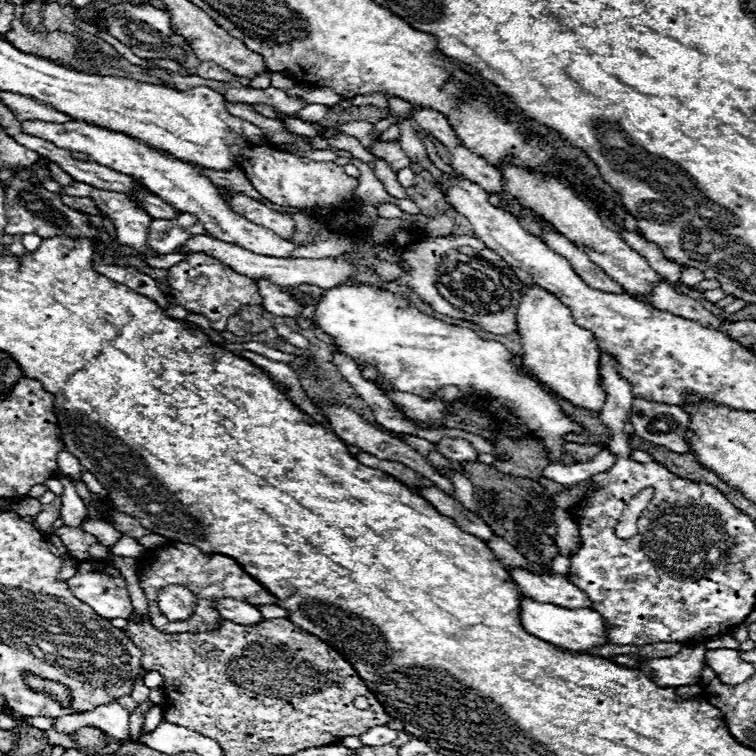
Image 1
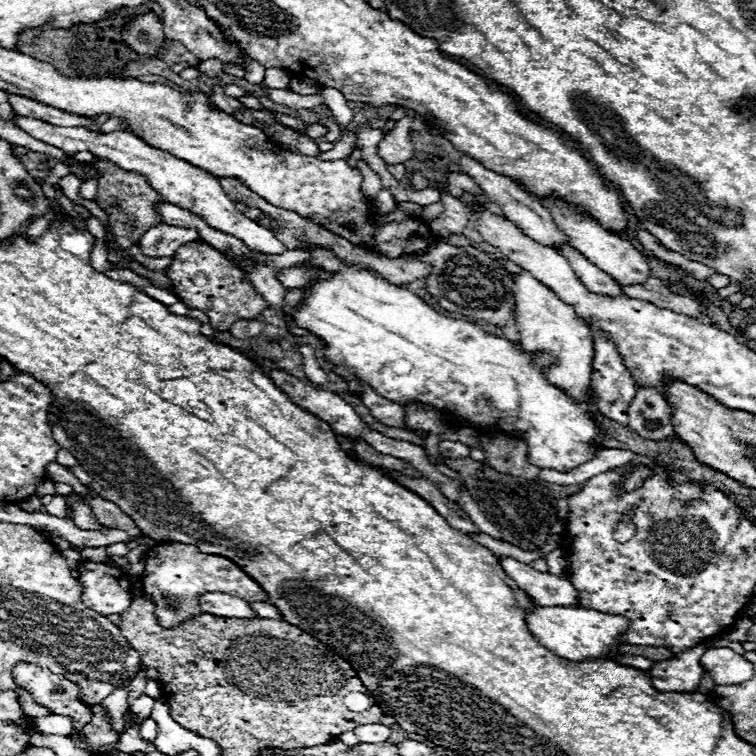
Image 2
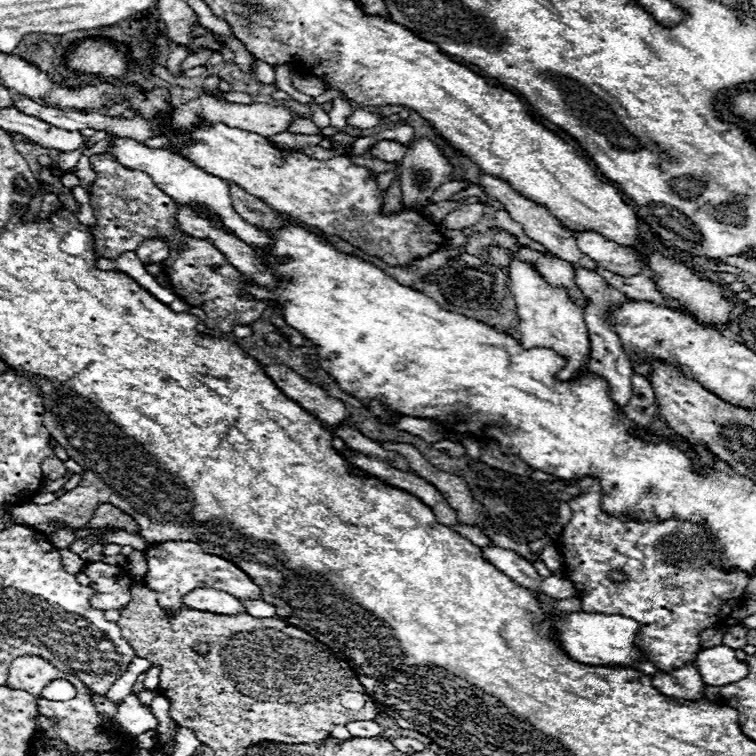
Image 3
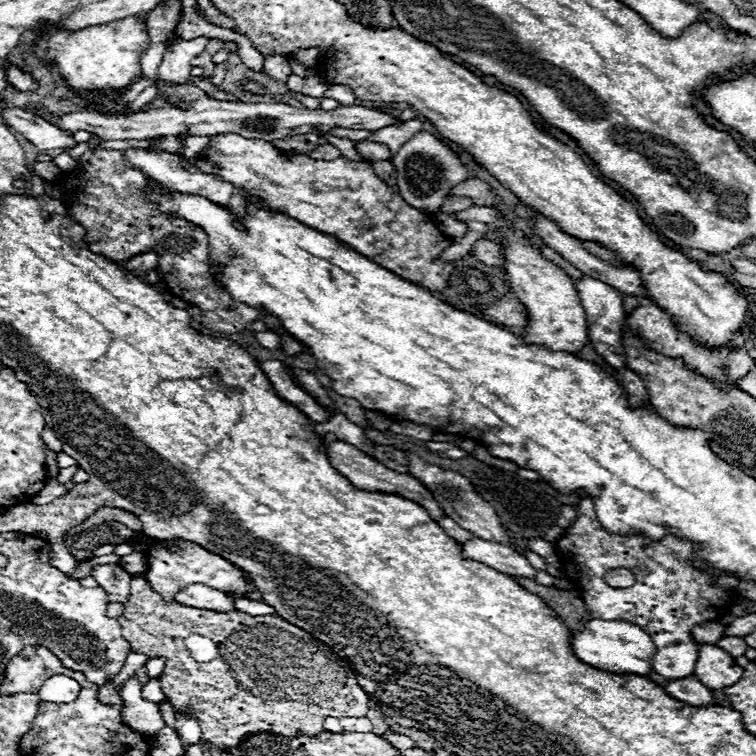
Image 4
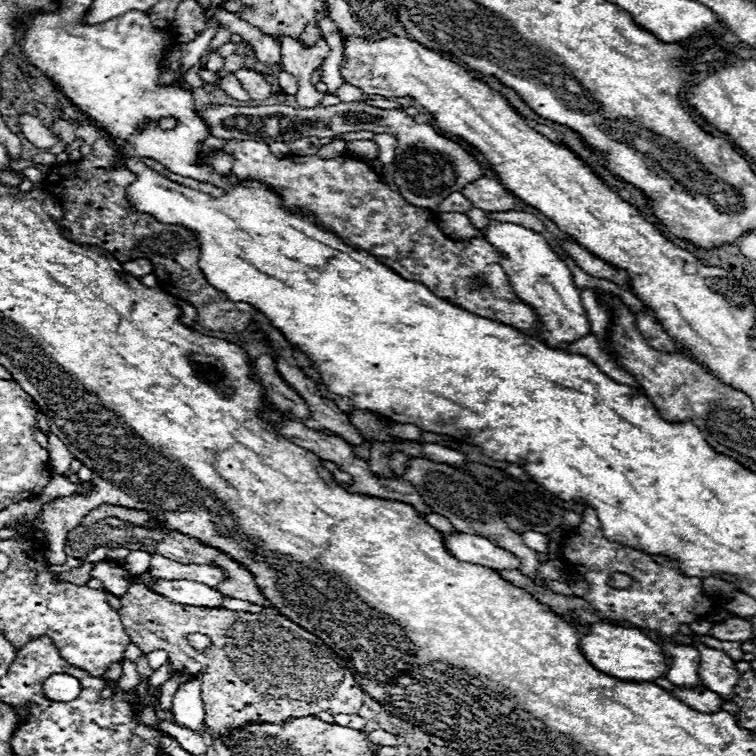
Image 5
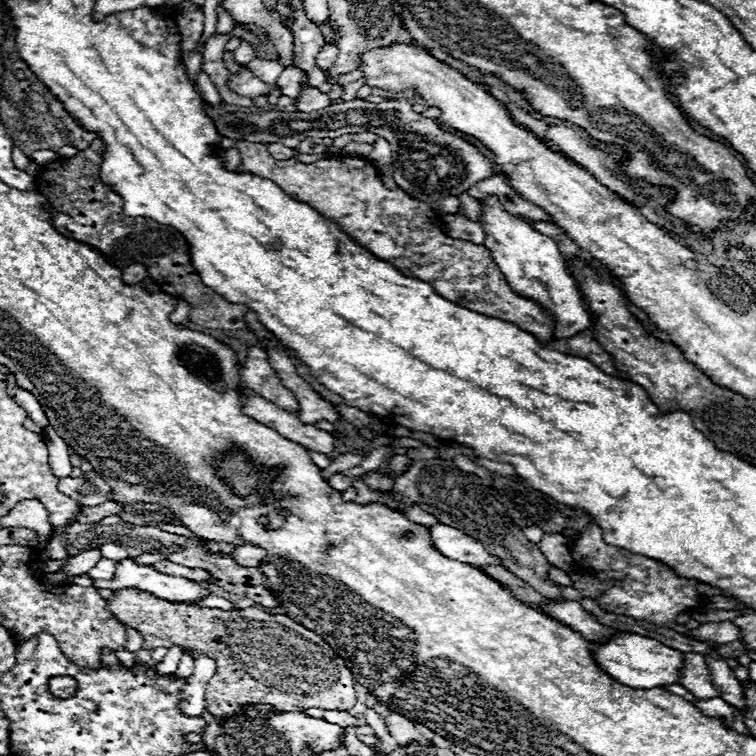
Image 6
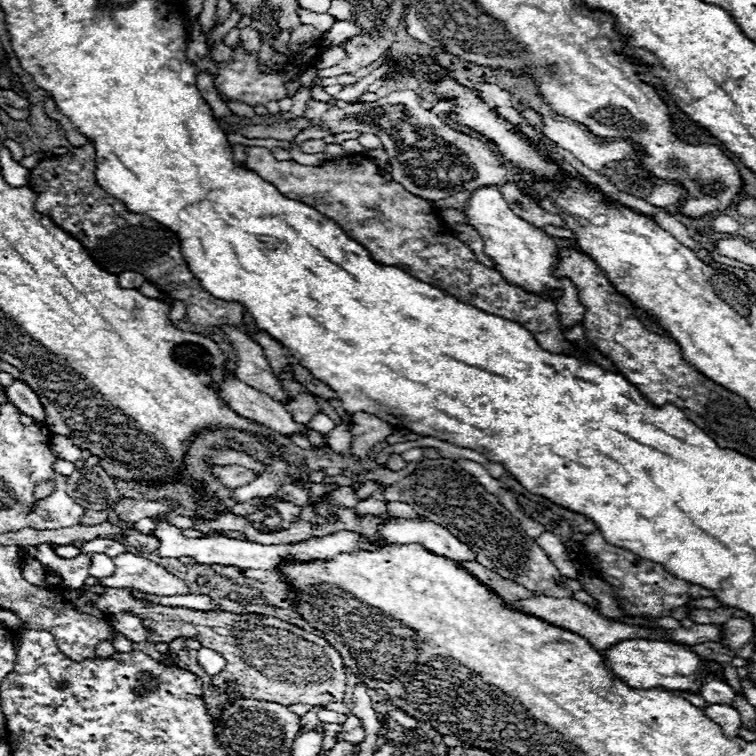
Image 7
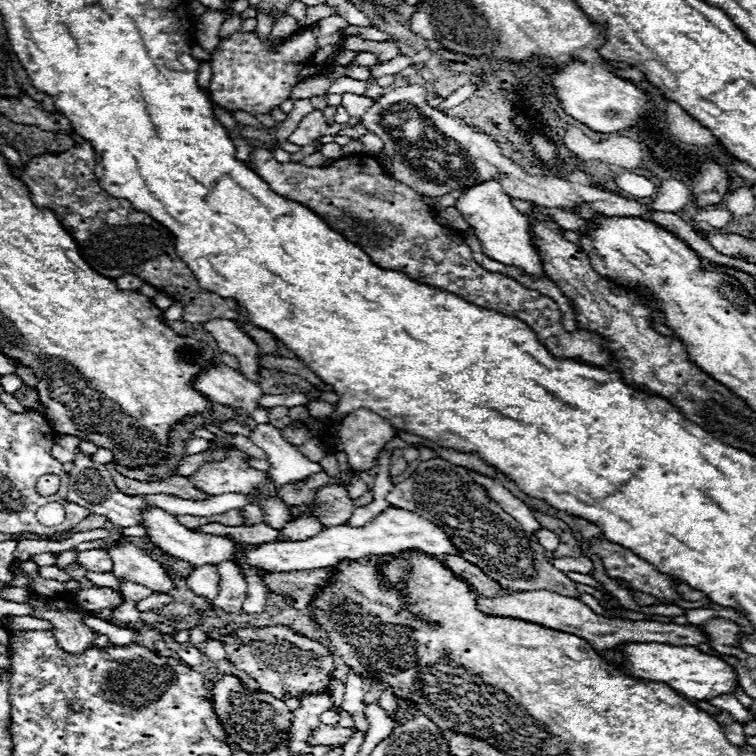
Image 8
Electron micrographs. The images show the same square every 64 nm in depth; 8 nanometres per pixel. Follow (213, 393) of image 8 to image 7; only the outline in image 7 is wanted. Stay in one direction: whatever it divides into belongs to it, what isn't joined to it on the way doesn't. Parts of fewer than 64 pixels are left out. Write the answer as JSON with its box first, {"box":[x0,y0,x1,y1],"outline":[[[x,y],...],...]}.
{"box":[220,374,326,450],"outline":[[[234,374],[226,376],[220,394],[230,404],[230,408],[234,408],[244,418],[250,418],[286,438],[290,438],[292,434],[304,434],[308,438],[308,442],[318,450],[322,450],[326,446],[324,434],[320,434],[304,424],[294,422],[292,414],[284,408],[284,404],[274,402],[272,398],[258,392],[256,388],[240,382]]]}

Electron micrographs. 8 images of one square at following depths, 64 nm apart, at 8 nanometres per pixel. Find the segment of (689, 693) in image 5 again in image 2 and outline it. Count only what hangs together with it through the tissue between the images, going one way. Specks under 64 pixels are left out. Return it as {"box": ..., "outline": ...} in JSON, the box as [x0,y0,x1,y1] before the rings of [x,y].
{"box":[646,644,708,692],"outline":[[[700,644],[692,650],[684,650],[682,654],[654,662],[646,672],[652,678],[652,684],[660,692],[692,692],[698,688],[702,678],[700,658],[708,650],[708,646]]]}

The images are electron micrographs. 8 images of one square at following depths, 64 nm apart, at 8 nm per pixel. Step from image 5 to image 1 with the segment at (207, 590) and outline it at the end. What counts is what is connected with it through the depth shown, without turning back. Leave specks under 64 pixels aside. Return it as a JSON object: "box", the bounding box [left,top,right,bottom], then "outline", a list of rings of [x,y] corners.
{"box":[218,598,264,626],"outline":[[[222,598],[218,602],[218,610],[226,620],[236,622],[240,626],[256,626],[258,622],[264,622],[260,610],[256,606],[248,606],[246,602],[236,602],[236,600],[230,600],[230,598]]]}

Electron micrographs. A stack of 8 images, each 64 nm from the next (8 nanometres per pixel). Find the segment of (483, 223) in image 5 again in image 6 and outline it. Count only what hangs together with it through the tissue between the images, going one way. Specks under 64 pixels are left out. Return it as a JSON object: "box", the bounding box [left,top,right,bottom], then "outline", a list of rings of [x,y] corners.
{"box":[460,194,482,222],"outline":[[[462,194],[460,200],[462,200],[462,214],[464,214],[466,218],[478,222],[478,220],[480,220],[480,214],[482,214],[480,204],[478,204],[474,198],[470,198],[468,194]]]}

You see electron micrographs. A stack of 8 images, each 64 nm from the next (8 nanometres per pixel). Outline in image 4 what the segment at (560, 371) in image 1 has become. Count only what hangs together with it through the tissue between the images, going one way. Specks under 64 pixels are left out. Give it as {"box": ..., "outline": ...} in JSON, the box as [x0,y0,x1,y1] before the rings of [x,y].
{"box":[496,228,588,356],"outline":[[[500,228],[496,234],[506,244],[506,274],[510,278],[510,288],[528,314],[528,324],[522,332],[524,342],[576,356],[588,342],[588,326],[572,278],[566,276],[562,268],[544,260],[538,252],[538,244],[534,244],[534,238],[526,236],[522,230]]]}

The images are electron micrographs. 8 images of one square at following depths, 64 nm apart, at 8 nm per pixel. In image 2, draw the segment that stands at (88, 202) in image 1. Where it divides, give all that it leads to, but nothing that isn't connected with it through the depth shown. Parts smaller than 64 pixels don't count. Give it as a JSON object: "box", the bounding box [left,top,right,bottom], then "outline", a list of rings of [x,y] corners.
{"box":[79,178,98,200],"outline":[[[94,178],[82,180],[79,195],[85,200],[95,200],[98,181]]]}

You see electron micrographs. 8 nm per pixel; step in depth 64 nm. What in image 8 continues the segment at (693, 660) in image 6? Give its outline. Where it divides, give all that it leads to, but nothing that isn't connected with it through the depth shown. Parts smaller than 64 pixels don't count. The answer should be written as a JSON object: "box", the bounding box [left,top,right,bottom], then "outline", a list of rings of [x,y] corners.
{"box":[710,694,750,722],"outline":[[[720,694],[720,696],[712,698],[710,704],[716,706],[716,708],[722,708],[722,710],[728,710],[740,722],[746,722],[750,718],[750,712],[736,700],[734,694]]]}

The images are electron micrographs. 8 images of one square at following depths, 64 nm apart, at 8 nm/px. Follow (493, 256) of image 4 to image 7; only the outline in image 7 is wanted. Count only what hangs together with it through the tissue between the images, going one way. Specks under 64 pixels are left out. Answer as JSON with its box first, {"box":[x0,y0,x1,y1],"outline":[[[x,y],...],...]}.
{"box":[244,146,574,352],"outline":[[[244,146],[244,150],[246,170],[252,170],[274,184],[286,198],[314,206],[320,214],[334,220],[352,240],[366,246],[376,262],[396,266],[482,312],[520,322],[548,352],[574,352],[574,346],[562,336],[560,316],[550,300],[506,282],[498,270],[480,264],[468,244],[454,238],[440,224],[438,214],[428,200],[410,194],[396,182],[384,182],[378,166],[368,156],[344,156],[320,166],[302,166],[294,160],[278,162],[270,150],[262,146]]]}

